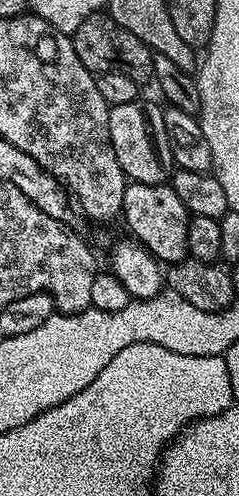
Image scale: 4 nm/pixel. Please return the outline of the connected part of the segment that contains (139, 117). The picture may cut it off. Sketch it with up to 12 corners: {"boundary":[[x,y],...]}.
{"boundary":[[137,99],[109,108],[110,141],[129,182],[174,169],[164,113]]}

